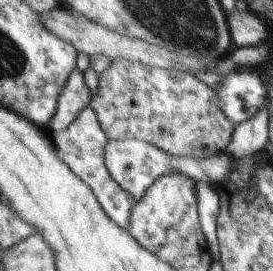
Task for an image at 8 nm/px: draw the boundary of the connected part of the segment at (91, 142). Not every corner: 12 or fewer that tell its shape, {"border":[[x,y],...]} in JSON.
{"border":[[92,106],[51,135],[64,161],[126,228],[134,201],[108,170]]}

